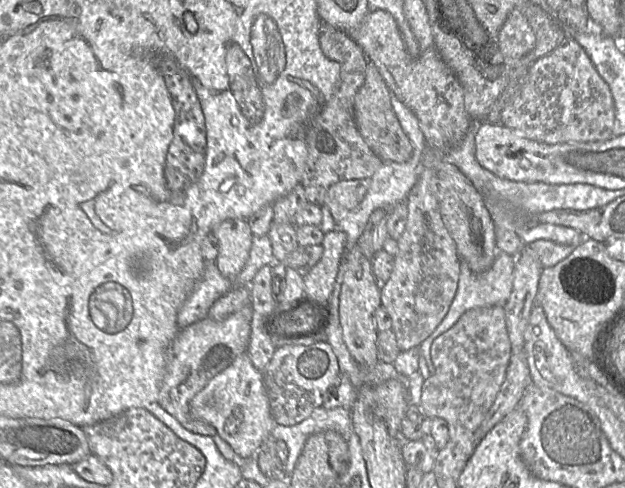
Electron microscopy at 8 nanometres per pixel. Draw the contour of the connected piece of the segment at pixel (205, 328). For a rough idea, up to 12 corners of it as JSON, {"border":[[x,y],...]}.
{"border":[[252,308],[174,338],[157,402],[190,432],[190,401],[247,352]]}

